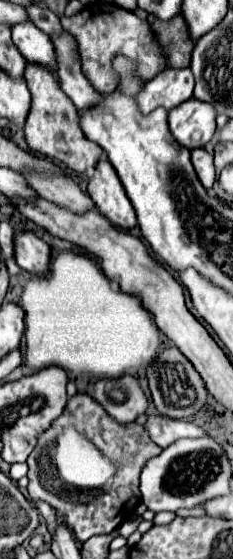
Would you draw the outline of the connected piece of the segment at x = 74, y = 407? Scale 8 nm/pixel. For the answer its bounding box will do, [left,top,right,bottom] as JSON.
[28,393,162,543]

